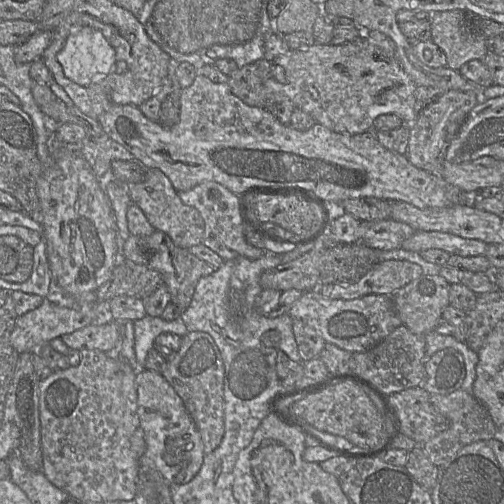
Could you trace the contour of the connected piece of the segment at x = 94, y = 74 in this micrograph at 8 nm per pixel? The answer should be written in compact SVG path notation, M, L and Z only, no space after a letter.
M82 26L69 35L57 59L67 78L88 86L112 71L116 55L101 31Z

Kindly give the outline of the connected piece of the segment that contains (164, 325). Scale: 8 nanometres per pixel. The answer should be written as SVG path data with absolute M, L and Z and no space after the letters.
M145 315L134 321L134 349L139 369L144 368L148 352L155 346L155 338L161 333L183 337L188 333L181 316L172 321Z

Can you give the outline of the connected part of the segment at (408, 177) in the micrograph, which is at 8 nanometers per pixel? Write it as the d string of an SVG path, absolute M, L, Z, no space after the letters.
M200 74L190 86L181 90L180 120L172 127L149 120L134 105L114 107L96 119L106 134L132 153L142 165L161 170L176 191L188 191L200 183L213 181L238 196L253 188L303 188L332 204L364 197L403 201L420 209L471 203L471 194L449 184L437 172L420 169L406 155L383 147L373 130L348 135L315 123L310 129L299 131L290 124L282 124L270 111L245 104L232 93L227 82L215 83Z

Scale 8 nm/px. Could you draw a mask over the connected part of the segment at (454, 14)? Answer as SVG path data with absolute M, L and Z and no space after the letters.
M461 10L435 12L431 19L432 41L443 50L447 66L459 70L471 60L483 60L488 53L487 40L473 32L469 15Z

